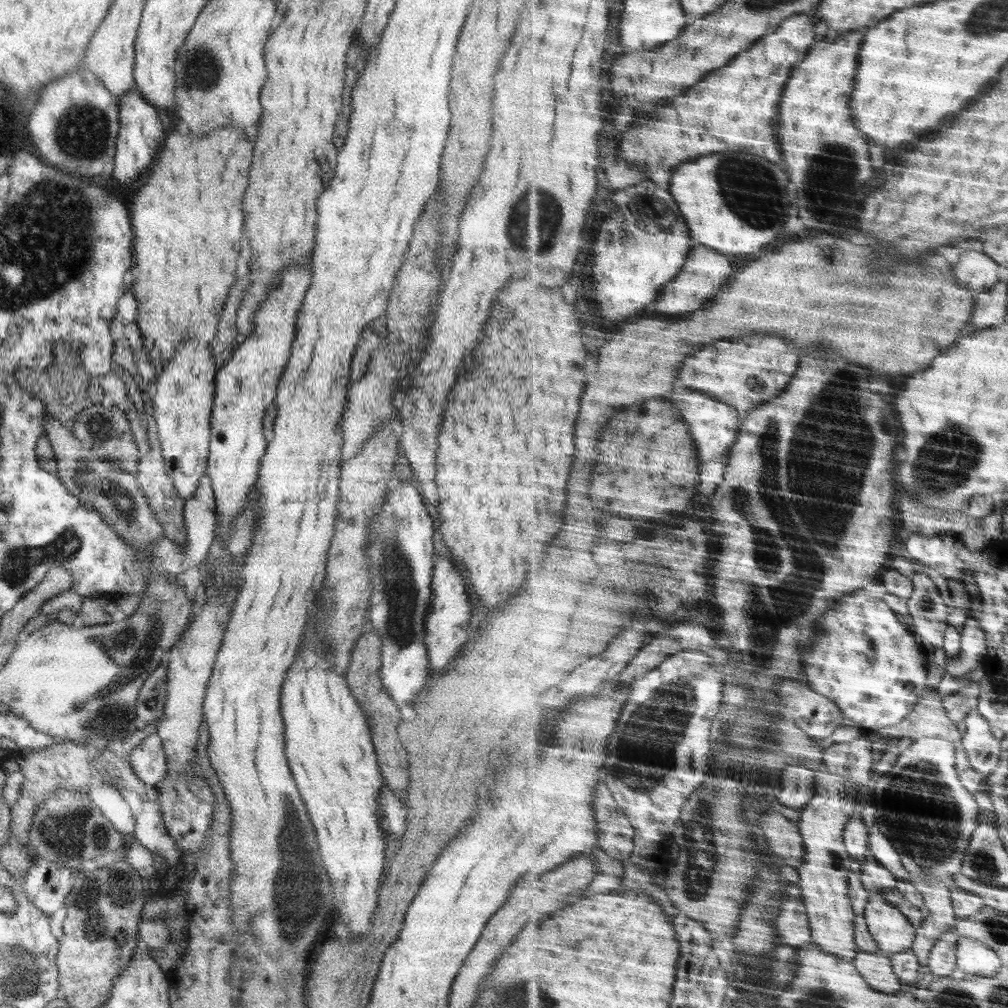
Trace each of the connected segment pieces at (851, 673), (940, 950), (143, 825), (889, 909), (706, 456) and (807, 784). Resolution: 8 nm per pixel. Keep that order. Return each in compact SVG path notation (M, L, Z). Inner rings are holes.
M872 586L870 590L862 590L862 594L854 594L854 598L846 598L840 606L830 610L826 618L822 618L820 634L806 654L806 670L808 680L814 690L836 700L844 710L848 719L854 720L859 727L874 735L882 729L899 725L908 714L914 712L920 702L926 686L931 663L922 652L916 636L910 632L910 626L904 619L884 602L888 590L884 586Z
M950 930L933 948L930 964L926 970L932 972L934 980L948 978L958 968L958 940L960 940L958 934Z
M144 800L140 812L136 812L134 817L135 838L140 847L164 857L169 863L169 868L180 864L184 855L165 829L160 803L156 800L150 800L150 802Z
M873 896L864 915L884 953L893 956L912 948L918 927L893 902L884 896Z
M690 390L690 394L688 394L688 392L685 394L674 393L674 396L666 397L666 399L669 399L678 410L682 410L682 418L686 418L685 421L689 423L689 429L692 430L694 434L693 439L698 442L698 450L702 450L702 462L704 462L704 464L706 464L706 462L712 462L712 460L716 460L716 458L722 458L722 456L736 444L734 443L734 440L736 440L736 430L739 431L739 434L741 432L738 428L740 410L736 410L736 408L724 404L724 402L714 400L713 396L702 394L702 392L692 392L692 390Z
M790 766L781 770L780 781L784 790L778 794L780 802L793 809L803 810L817 796L817 770L806 766Z

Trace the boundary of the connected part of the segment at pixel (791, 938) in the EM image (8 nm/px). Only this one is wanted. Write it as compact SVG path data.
M789 896L782 904L781 916L777 920L777 930L781 933L781 942L786 945L803 947L813 942L813 926L806 903Z

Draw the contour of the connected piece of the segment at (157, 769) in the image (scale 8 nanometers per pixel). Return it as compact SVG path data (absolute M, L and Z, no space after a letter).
M156 733L148 736L132 750L129 762L133 766L136 778L140 778L144 786L155 787L158 782L166 778L166 755L163 752L161 739Z

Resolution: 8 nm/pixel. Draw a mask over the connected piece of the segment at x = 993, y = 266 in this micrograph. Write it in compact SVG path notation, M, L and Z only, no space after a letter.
M968 251L962 254L962 260L954 264L959 282L978 296L1000 282L1000 266L985 251Z

